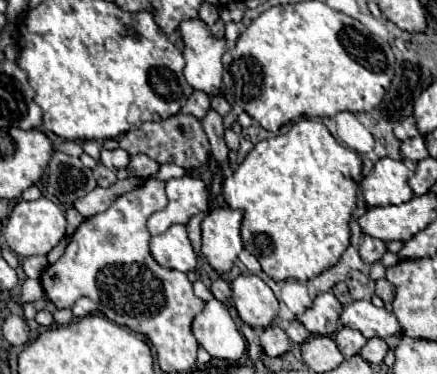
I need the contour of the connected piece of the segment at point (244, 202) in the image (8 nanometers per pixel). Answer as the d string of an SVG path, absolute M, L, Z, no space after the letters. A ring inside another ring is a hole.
M303 118L295 122L287 134L257 142L233 176L223 182L223 198L229 208L243 210L243 246L259 260L263 272L273 280L295 278L305 282L337 264L349 246L349 216L357 206L355 196L359 182L359 154L337 142L323 122Z

